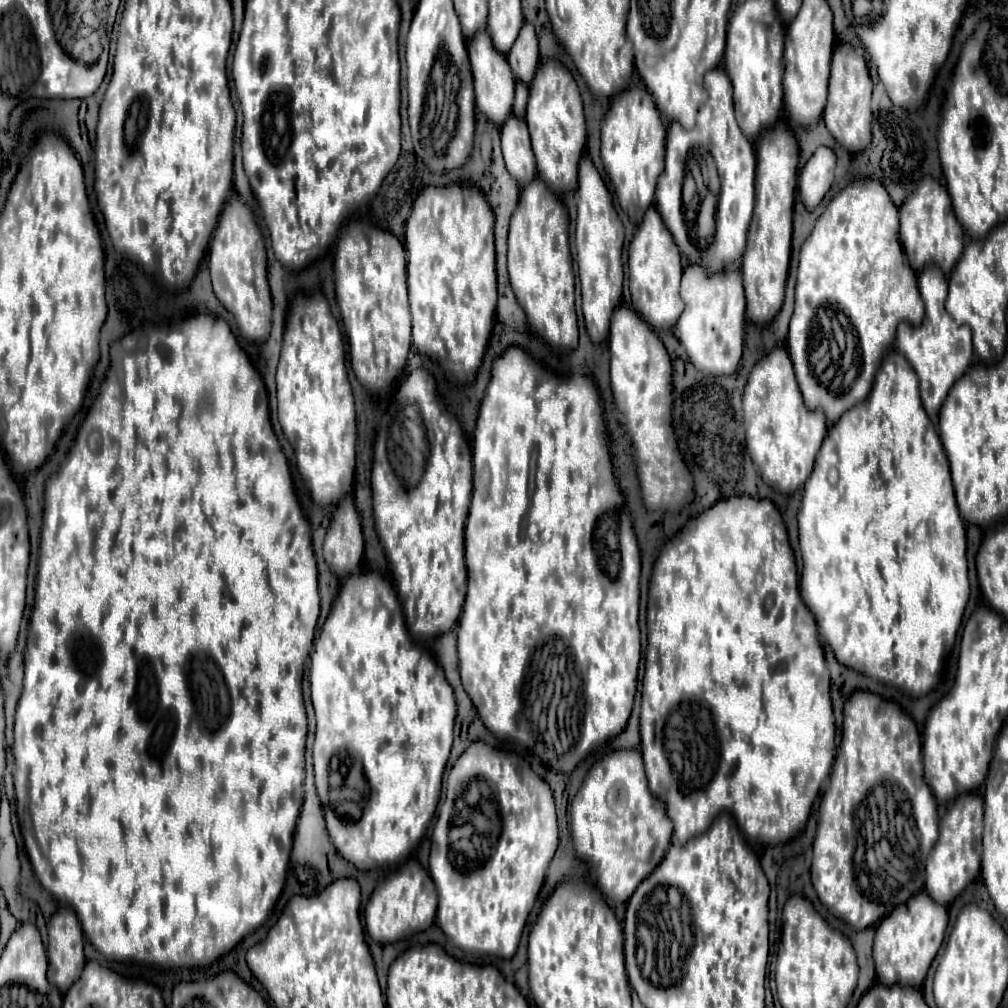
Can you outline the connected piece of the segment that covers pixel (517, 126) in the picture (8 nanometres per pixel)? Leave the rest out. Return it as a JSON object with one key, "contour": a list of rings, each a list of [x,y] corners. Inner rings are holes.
{"contour":[[[510,115],[500,129],[500,137],[502,137],[502,155],[506,169],[522,189],[536,177],[536,161],[530,147],[526,121]]]}

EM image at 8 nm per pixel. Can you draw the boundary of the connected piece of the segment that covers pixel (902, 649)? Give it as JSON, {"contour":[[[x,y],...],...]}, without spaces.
{"contour":[[[894,349],[888,351],[888,355],[886,355],[886,359],[884,359],[884,363],[882,363],[882,369],[880,369],[878,375],[876,375],[876,381],[874,381],[874,387],[872,387],[870,397],[868,397],[866,401],[854,405],[850,411],[846,411],[846,413],[844,413],[844,415],[830,427],[830,431],[828,431],[828,435],[826,435],[826,439],[824,439],[824,443],[822,443],[822,449],[820,449],[820,453],[818,453],[818,457],[816,457],[814,473],[808,477],[808,481],[806,481],[806,485],[804,485],[802,507],[800,507],[800,511],[798,511],[797,522],[798,529],[800,529],[802,563],[804,563],[804,567],[802,567],[802,577],[800,577],[800,595],[802,595],[802,599],[804,599],[804,603],[806,603],[806,607],[810,609],[810,613],[816,617],[818,635],[822,637],[822,641],[824,641],[826,645],[832,647],[832,651],[834,651],[838,663],[842,663],[844,667],[854,669],[854,671],[858,671],[858,673],[862,673],[862,675],[868,675],[868,677],[872,677],[872,679],[876,679],[876,681],[890,683],[890,685],[894,685],[894,687],[906,691],[910,697],[922,697],[922,695],[930,693],[930,691],[938,685],[938,677],[940,677],[940,673],[942,673],[942,667],[944,667],[944,663],[946,663],[950,651],[954,649],[956,635],[958,635],[958,629],[960,629],[960,625],[962,625],[964,609],[966,609],[966,603],[968,603],[968,597],[970,597],[970,587],[968,587],[968,567],[966,567],[966,537],[964,537],[964,523],[962,517],[960,517],[960,513],[958,513],[958,505],[956,505],[956,497],[954,497],[954,489],[952,489],[952,481],[950,481],[950,469],[948,469],[946,453],[944,453],[944,449],[942,449],[940,437],[938,437],[938,433],[936,433],[936,427],[932,425],[932,421],[928,419],[926,411],[922,409],[922,401],[920,401],[920,397],[918,397],[918,377],[916,377],[914,369],[910,367],[910,363],[906,361],[906,357],[900,355],[898,351],[894,351]]]}

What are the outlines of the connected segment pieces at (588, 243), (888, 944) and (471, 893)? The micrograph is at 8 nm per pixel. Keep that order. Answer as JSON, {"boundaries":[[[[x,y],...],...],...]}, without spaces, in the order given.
{"boundaries":[[[[588,155],[580,161],[578,177],[578,223],[576,223],[576,259],[578,259],[578,277],[582,291],[582,313],[586,321],[586,331],[594,345],[606,343],[610,333],[610,319],[614,309],[622,299],[622,245],[624,245],[624,227],[614,211],[612,197],[596,171]]],[[[926,891],[914,895],[906,905],[894,909],[886,919],[880,921],[876,927],[874,937],[874,965],[876,965],[876,979],[882,985],[908,985],[908,987],[922,987],[930,963],[934,961],[948,927],[948,913],[944,905],[930,901]]],[[[472,743],[456,761],[448,775],[448,789],[446,789],[446,799],[440,807],[440,817],[434,825],[432,833],[432,851],[430,851],[430,877],[436,885],[438,891],[438,925],[444,931],[444,935],[464,953],[486,953],[486,955],[496,955],[500,959],[512,959],[516,953],[522,929],[528,921],[528,915],[536,903],[536,897],[546,881],[546,871],[548,865],[554,857],[554,851],[558,847],[558,821],[556,821],[556,807],[554,807],[554,797],[550,787],[530,769],[530,765],[520,759],[516,753],[504,753],[504,751],[494,751],[486,743]]]]}

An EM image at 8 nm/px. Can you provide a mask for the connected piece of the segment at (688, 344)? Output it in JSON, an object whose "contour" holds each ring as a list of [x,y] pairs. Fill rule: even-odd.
{"contour":[[[690,265],[682,273],[680,295],[686,303],[678,319],[678,339],[686,347],[690,363],[710,375],[732,375],[744,346],[746,299],[740,271],[724,271],[708,277],[698,265]]]}

